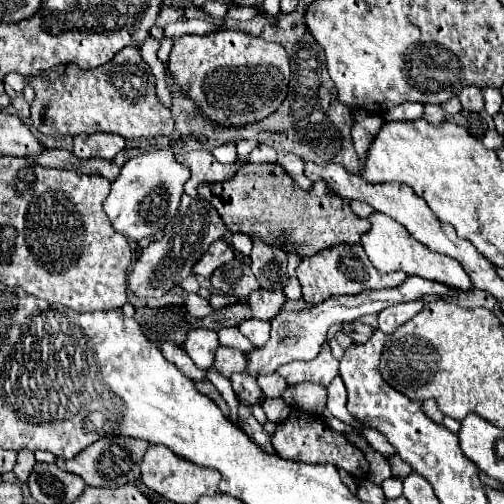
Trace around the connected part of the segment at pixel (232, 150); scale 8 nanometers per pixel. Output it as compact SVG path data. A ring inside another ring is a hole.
M229 141L223 143L219 149L215 149L213 153L221 163L233 163L237 159L237 141Z

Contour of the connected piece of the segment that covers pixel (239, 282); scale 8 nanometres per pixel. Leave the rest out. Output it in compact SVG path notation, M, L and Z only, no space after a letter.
M239 259L219 267L213 275L211 275L211 285L213 289L227 293L227 295L235 295L235 297L247 297L251 291L259 289L259 283L253 275L253 271L249 269L249 265L241 263Z

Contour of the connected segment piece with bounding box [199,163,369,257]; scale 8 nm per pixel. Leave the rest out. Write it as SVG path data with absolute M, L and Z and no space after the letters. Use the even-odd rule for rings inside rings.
M279 163L245 165L233 179L223 183L203 183L199 197L213 203L231 233L257 235L269 245L279 245L289 253L309 257L337 243L359 243L361 233L369 229L369 221L357 217L347 199L329 191L327 183L315 183L311 191L303 191L287 175Z

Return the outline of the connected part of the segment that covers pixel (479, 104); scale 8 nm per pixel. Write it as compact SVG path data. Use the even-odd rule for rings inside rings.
M475 85L465 87L465 89L459 93L459 99L461 99L463 109L469 109L469 111L481 111L481 109L485 107L485 103L483 103L483 95L481 95L481 89L475 87Z

